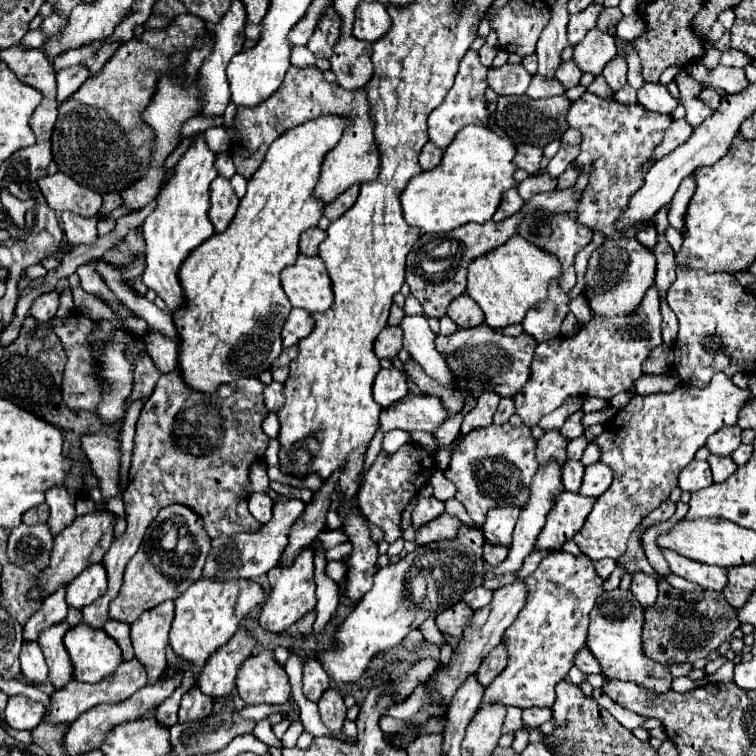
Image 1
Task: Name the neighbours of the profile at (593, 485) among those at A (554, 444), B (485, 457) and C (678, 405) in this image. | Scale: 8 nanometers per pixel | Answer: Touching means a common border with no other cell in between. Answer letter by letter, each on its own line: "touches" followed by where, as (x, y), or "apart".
A: apart
B: apart
C: touches (612, 475)

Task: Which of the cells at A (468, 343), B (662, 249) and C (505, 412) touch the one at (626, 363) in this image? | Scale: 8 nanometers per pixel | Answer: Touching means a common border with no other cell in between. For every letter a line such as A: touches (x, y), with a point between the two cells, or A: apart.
A: touches (530, 372)
B: touches (657, 293)
C: touches (514, 404)

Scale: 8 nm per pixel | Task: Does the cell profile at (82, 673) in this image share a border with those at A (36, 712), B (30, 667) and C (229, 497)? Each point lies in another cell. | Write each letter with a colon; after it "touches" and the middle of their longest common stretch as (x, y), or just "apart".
A: apart
B: apart
C: touches (91, 626)

